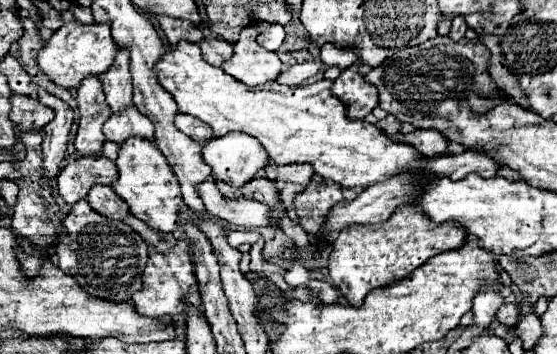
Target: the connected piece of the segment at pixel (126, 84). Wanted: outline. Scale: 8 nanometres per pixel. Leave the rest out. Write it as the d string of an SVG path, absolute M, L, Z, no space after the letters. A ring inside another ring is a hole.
M120 49L114 65L110 67L110 73L100 77L112 113L122 113L122 109L132 105L132 75L128 65L128 51Z

